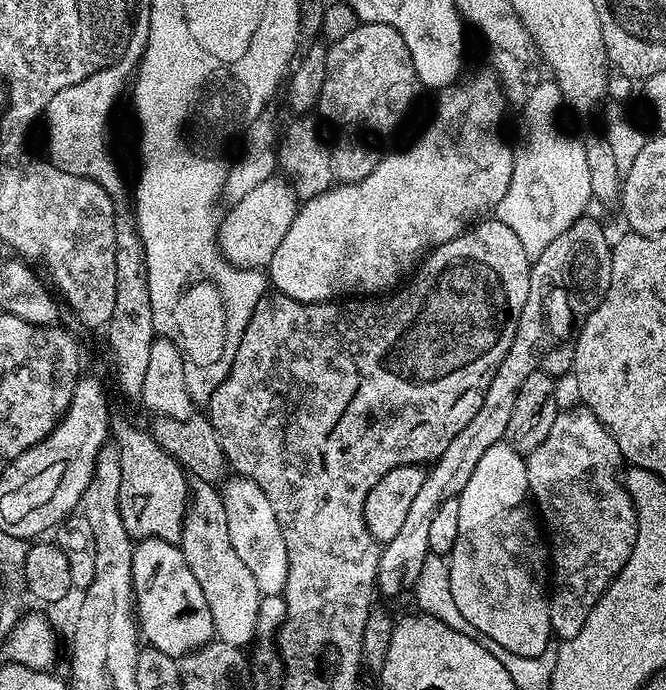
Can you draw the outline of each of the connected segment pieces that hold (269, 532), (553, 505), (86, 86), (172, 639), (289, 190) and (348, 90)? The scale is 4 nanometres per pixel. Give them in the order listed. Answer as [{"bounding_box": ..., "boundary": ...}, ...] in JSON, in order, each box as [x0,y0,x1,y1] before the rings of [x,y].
[{"bounding_box":[224,490,288,597],"boundary":[[[262,490],[248,492],[248,500],[224,500],[224,505],[226,526],[230,530],[234,550],[238,550],[238,558],[242,558],[250,574],[254,574],[261,597],[283,593],[288,573],[286,538],[282,538],[282,526],[278,526],[278,518],[274,518],[274,510],[266,494],[262,494]]]},{"bounding_box":[526,406,636,641],"boundary":[[[586,406],[560,410],[545,441],[526,456],[528,490],[546,533],[550,549],[550,622],[552,635],[561,641],[574,638],[586,626],[586,618],[596,609],[605,590],[626,566],[636,541],[636,509],[622,479],[622,457],[618,442],[606,426]]]},{"bounding_box":[42,51,137,182],"boundary":[[[121,51],[115,62],[86,77],[81,84],[66,86],[50,99],[42,115],[42,124],[48,127],[47,159],[57,164],[66,174],[85,176],[98,182],[104,178],[116,180],[117,167],[113,162],[113,149],[109,147],[108,115],[116,99],[133,83],[137,65],[130,62],[129,54]]]},{"bounding_box":[133,536,216,658],"boundary":[[[149,536],[135,545],[133,590],[139,635],[151,647],[162,650],[162,654],[183,658],[213,639],[216,627],[206,594],[202,594],[198,578],[194,578],[190,566],[186,566],[184,552],[173,541]]]},{"bounding_box":[218,174,298,269],"boundary":[[[277,174],[262,182],[262,186],[254,186],[250,194],[235,201],[231,207],[225,216],[223,213],[218,224],[221,252],[238,268],[263,269],[274,258],[274,250],[282,246],[282,238],[286,238],[286,230],[290,230],[296,217],[298,197],[295,188],[283,175]]]},{"bounding_box":[318,22,422,132],"boundary":[[[360,22],[345,37],[328,45],[318,112],[332,124],[392,132],[403,122],[419,92],[422,85],[402,34],[394,26]]]}]

